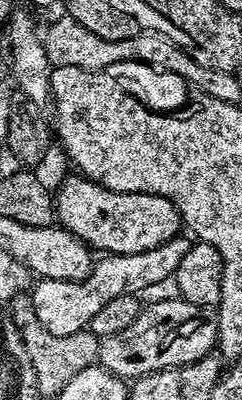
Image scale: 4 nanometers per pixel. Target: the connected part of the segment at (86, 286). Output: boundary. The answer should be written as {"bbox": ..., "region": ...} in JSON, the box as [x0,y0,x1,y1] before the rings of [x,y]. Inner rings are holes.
{"bbox":[29,237,191,335],"region":[[[175,237],[144,253],[124,253],[123,255],[103,254],[102,259],[91,266],[90,271],[78,280],[52,280],[39,278],[29,292],[29,306],[34,308],[36,317],[48,333],[67,335],[89,328],[92,317],[112,297],[121,295],[141,296],[142,290],[164,277],[174,277],[184,253],[191,245],[189,238]],[[38,283],[38,284],[37,284]],[[34,291],[34,292],[33,292]]]}

